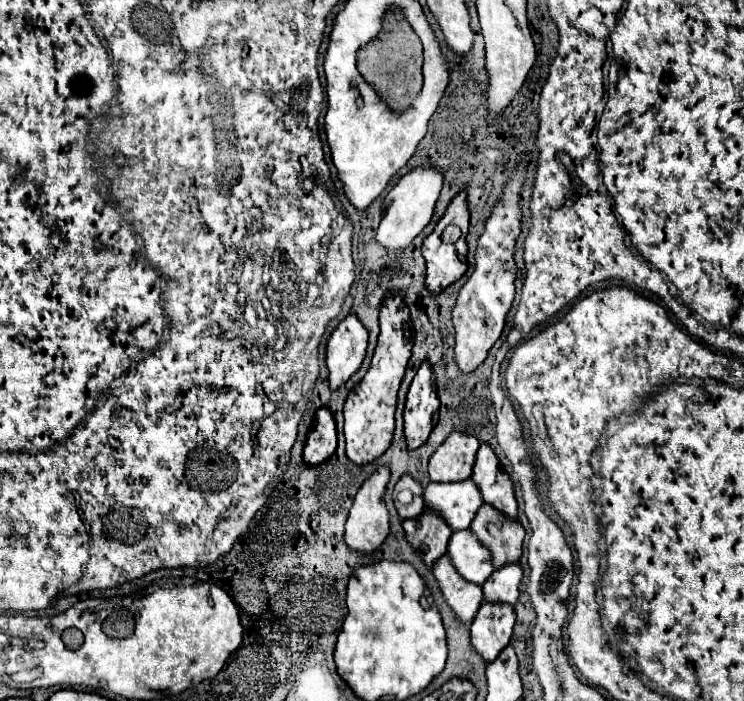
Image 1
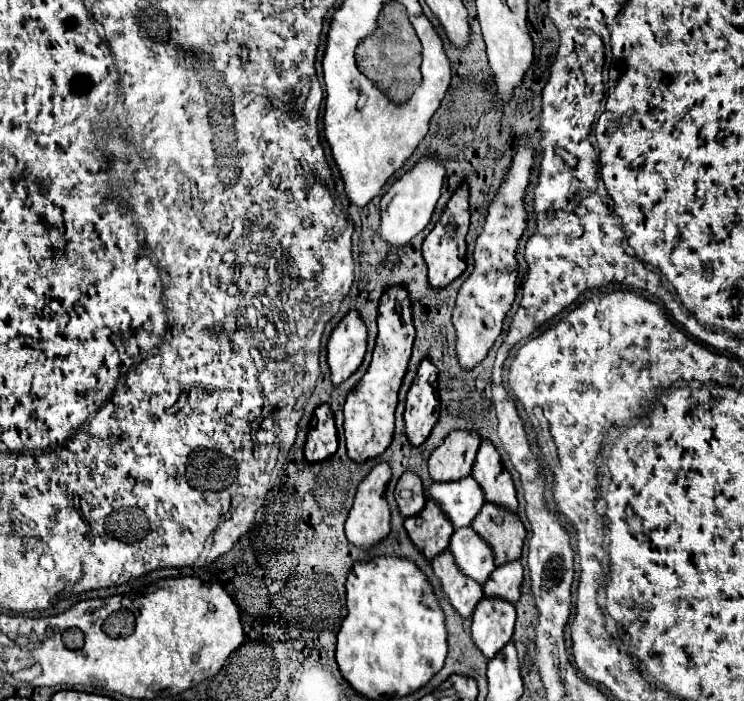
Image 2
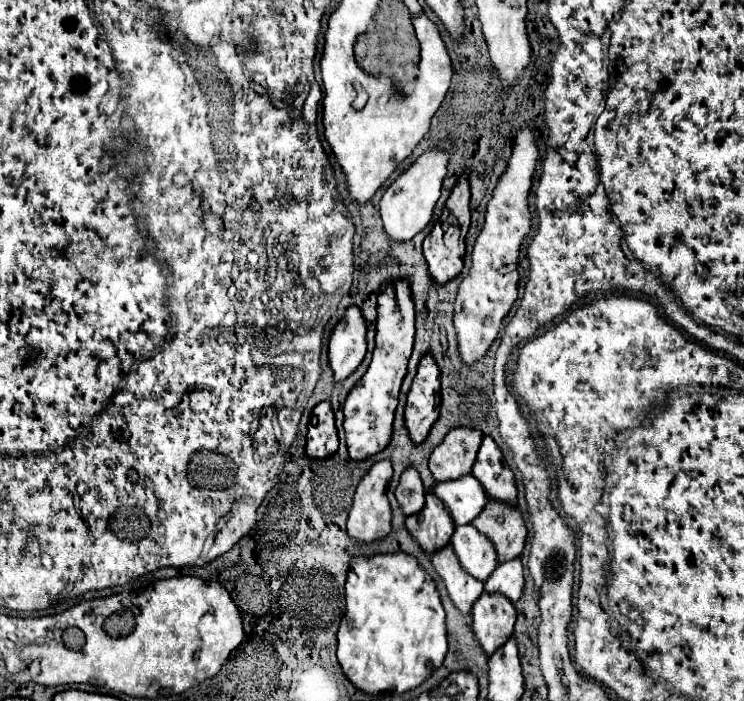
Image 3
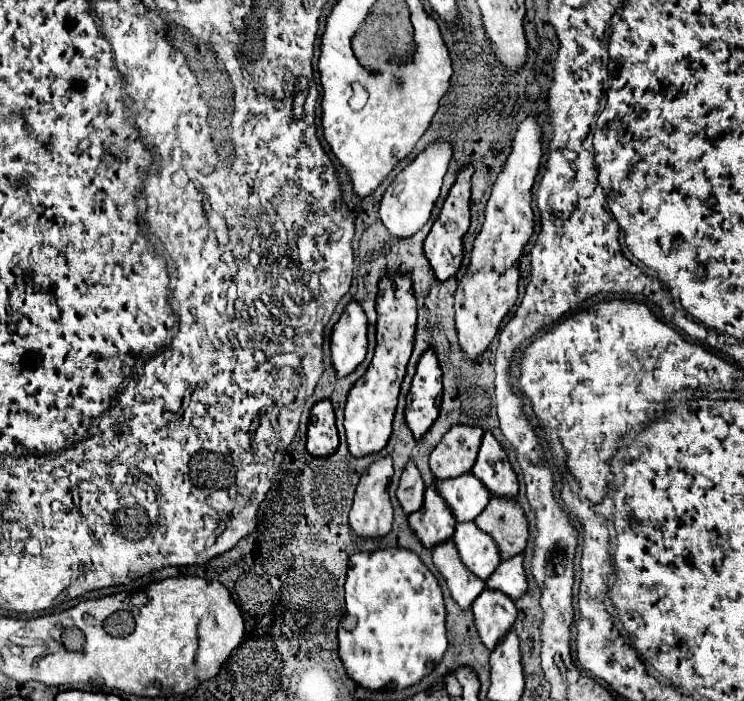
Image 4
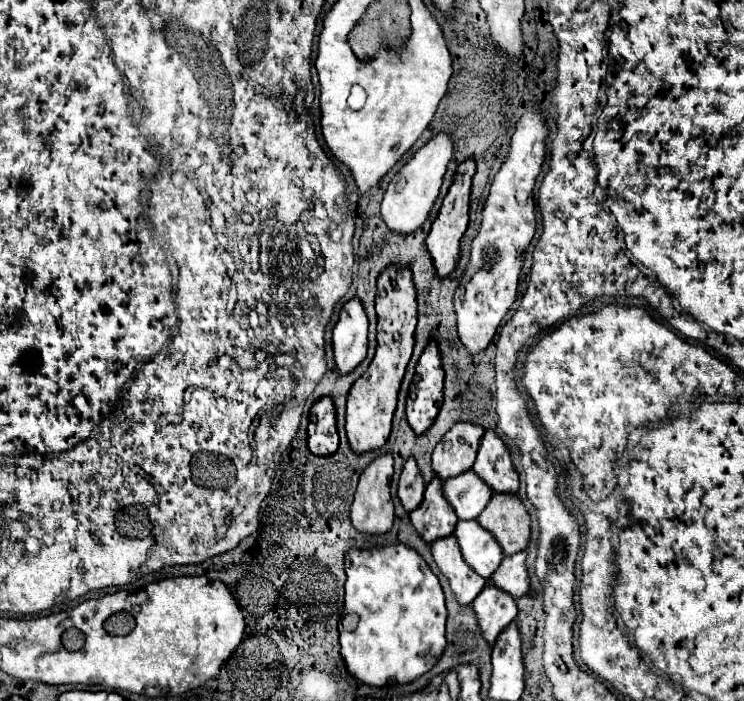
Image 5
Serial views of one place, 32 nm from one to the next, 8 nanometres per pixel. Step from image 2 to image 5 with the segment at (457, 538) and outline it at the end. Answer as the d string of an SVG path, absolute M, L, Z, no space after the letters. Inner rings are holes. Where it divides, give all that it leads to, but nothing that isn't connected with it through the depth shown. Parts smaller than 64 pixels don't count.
M462 520L456 524L454 536L458 540L464 562L482 578L488 580L492 572L500 566L504 554L496 538L480 528L476 520Z

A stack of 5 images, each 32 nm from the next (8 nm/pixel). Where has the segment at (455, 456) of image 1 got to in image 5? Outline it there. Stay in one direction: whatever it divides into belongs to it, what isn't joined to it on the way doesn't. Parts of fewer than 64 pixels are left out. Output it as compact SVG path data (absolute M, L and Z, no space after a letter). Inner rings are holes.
M454 424L432 452L432 470L440 480L468 472L476 460L484 428L474 424Z

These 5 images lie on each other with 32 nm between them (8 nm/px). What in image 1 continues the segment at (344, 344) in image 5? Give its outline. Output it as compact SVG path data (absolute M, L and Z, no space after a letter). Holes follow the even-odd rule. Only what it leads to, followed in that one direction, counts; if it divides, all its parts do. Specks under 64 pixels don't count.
M350 314L332 332L326 346L326 366L330 390L338 390L362 364L366 356L368 332L362 322Z

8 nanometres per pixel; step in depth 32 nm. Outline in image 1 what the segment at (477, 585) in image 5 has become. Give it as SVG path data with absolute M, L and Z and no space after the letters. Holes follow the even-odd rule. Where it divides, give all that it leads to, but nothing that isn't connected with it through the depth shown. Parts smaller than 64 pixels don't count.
M442 556L434 564L432 572L450 610L462 624L470 624L482 604L482 588L476 584L468 584L468 580L460 580L460 574L456 574L448 556Z

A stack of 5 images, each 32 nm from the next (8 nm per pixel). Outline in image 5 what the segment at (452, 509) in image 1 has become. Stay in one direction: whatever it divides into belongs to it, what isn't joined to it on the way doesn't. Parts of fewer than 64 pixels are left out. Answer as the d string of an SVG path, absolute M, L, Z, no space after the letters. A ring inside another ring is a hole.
M472 470L442 482L442 492L458 520L474 520L492 498L492 490Z

